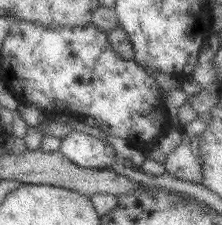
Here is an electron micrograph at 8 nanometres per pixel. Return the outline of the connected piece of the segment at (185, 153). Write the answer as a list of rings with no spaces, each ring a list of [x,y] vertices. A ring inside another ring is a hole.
[[[181,129],[182,140],[171,153],[166,155],[164,163],[165,171],[175,178],[192,183],[200,183],[201,166],[198,156],[200,137],[187,138]]]

